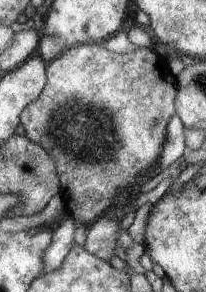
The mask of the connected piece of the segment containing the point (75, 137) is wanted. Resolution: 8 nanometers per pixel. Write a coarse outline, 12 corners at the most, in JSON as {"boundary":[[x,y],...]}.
{"boundary":[[65,49],[25,137],[91,227],[159,161],[177,81],[151,49]]}

